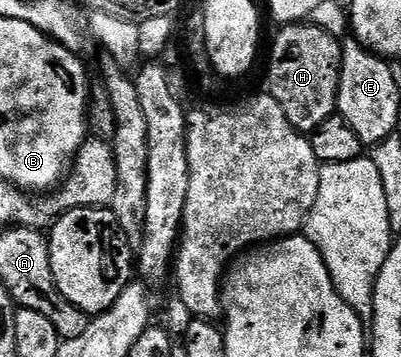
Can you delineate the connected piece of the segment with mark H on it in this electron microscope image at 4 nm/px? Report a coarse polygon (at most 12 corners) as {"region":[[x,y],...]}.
{"region":[[284,25],[266,92],[304,135],[336,116],[340,38]]}

